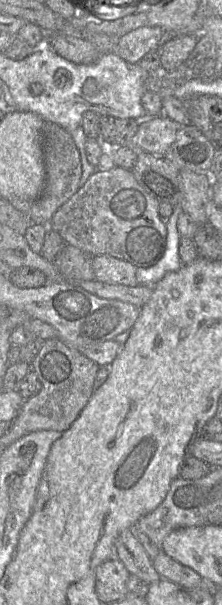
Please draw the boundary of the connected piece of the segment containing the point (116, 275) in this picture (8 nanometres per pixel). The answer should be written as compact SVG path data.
M100 254L93 257L92 269L95 279L109 284L137 286L136 267L126 260L109 254Z

